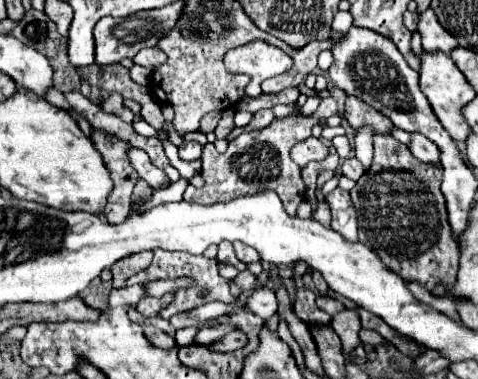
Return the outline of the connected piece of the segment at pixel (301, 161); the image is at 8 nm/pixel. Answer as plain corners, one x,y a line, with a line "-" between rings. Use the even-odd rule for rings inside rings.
309,137
299,145
295,145
295,149
291,149
291,159
301,167
305,167
311,161
323,161
327,155
329,155
329,149
315,137

